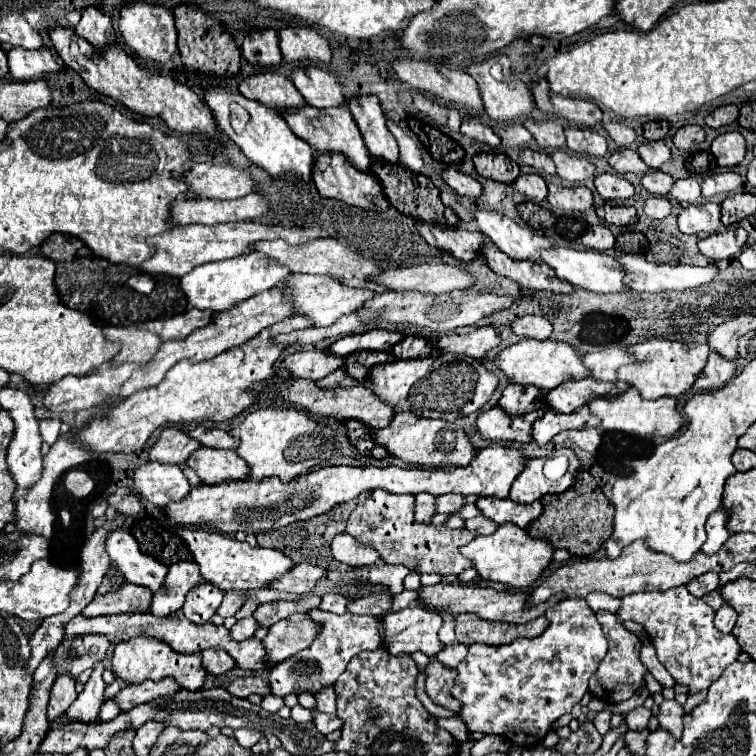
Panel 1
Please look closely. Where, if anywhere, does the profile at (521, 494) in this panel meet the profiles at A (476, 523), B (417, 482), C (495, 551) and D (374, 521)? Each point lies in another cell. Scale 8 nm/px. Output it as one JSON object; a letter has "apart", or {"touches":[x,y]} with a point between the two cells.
{"A":"apart","B":{"touches":[511,486]},"C":"apart","D":"apart"}

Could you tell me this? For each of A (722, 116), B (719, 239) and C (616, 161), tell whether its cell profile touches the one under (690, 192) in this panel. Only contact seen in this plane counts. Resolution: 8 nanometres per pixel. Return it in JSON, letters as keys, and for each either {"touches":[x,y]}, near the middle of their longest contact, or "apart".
{"A":"apart","B":"apart","C":"apart"}

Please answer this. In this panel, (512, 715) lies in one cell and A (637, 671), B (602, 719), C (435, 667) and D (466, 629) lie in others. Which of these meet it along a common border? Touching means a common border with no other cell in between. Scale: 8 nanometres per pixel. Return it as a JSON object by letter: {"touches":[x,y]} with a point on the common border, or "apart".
{"A":{"touches":[606,651]},"B":"apart","C":{"touches":[451,690]},"D":{"touches":[511,642]}}

